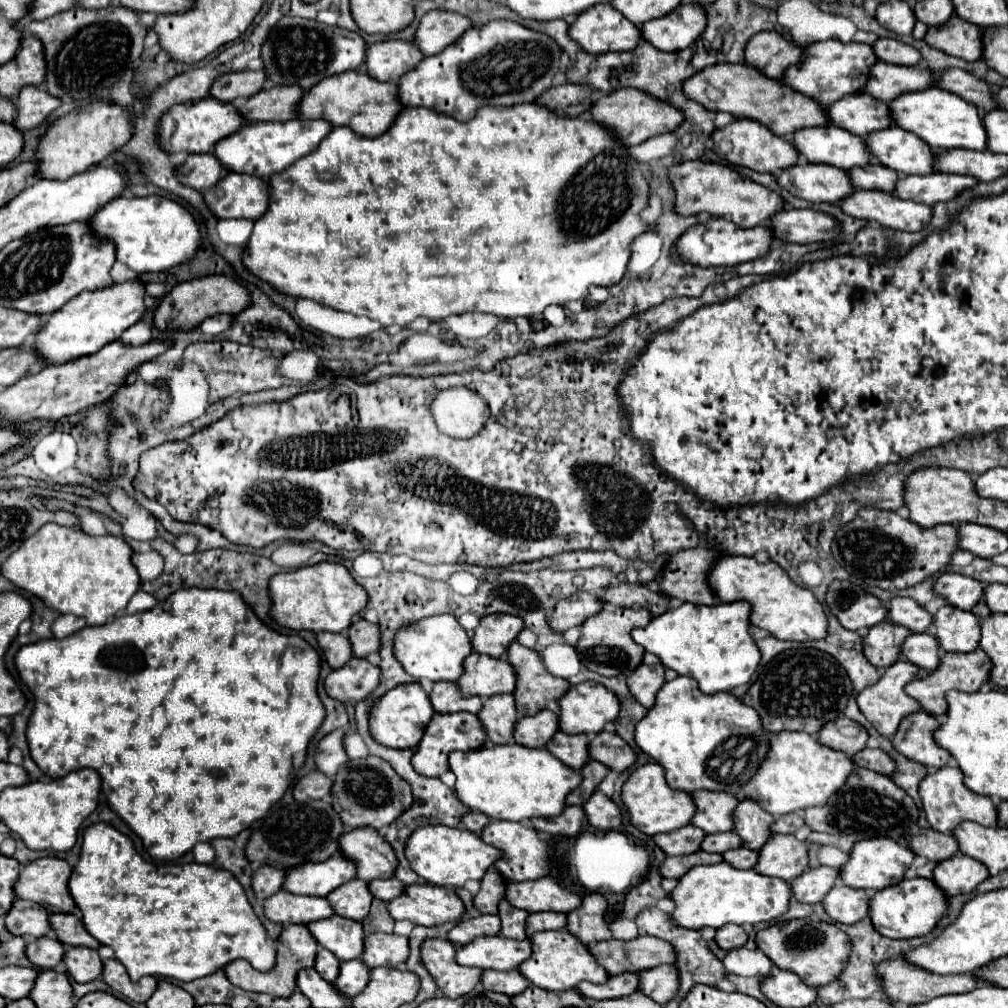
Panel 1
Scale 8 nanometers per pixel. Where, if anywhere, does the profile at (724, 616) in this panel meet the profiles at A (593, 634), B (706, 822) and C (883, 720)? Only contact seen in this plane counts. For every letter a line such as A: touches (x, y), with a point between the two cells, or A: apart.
A: touches (640, 627)
B: apart
C: apart

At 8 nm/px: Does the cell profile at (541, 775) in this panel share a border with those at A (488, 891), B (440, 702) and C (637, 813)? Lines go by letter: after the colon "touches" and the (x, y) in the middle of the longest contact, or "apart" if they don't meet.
A: apart
B: apart
C: apart

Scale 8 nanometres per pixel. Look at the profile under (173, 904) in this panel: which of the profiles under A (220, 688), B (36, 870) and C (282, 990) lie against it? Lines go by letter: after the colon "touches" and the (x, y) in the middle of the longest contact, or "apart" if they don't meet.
A: touches (164, 861)
B: touches (70, 892)
C: touches (256, 968)

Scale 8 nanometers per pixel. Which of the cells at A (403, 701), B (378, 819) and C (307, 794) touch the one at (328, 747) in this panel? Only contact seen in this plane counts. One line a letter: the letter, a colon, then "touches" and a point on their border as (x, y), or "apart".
A: apart
B: touches (339, 769)
C: touches (325, 774)

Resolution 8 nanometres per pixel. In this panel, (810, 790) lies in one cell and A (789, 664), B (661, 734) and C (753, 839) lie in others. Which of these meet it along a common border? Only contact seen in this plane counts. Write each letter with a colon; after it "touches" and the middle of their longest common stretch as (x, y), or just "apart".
A: touches (797, 730)
B: touches (757, 767)
C: touches (760, 806)

